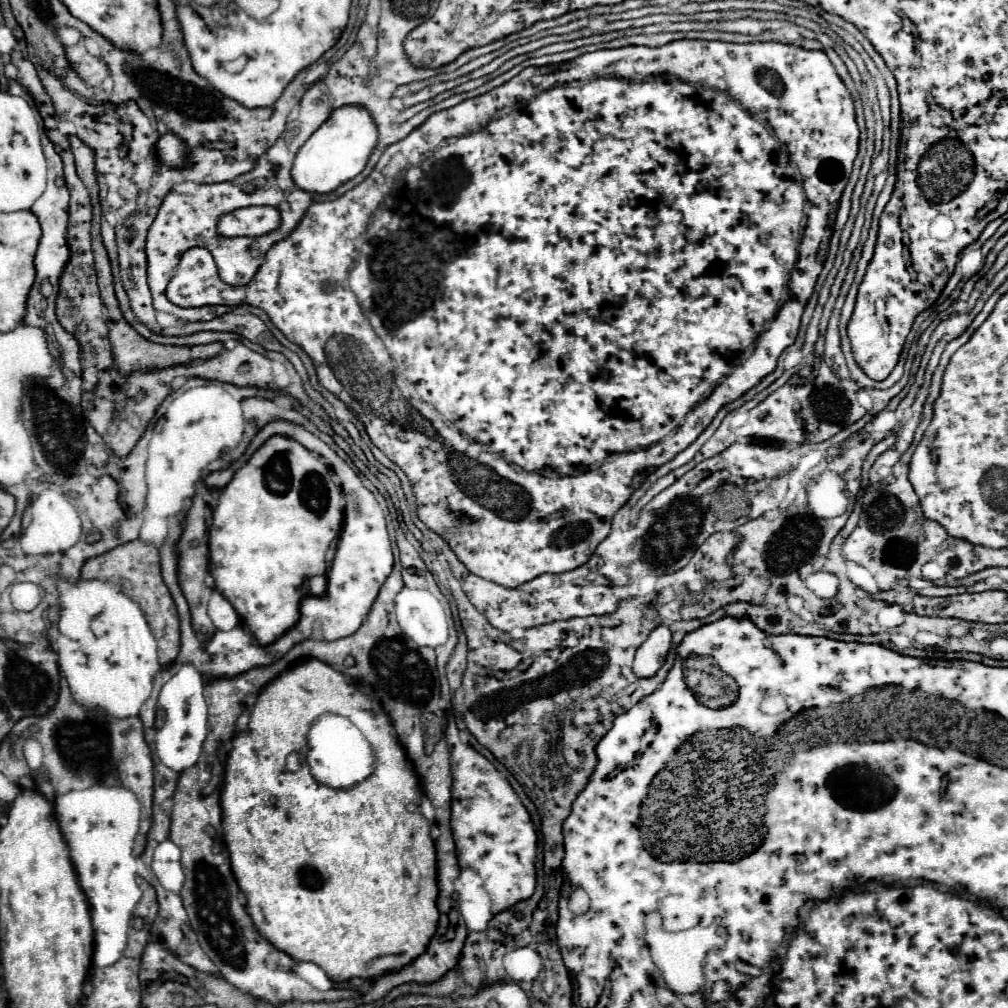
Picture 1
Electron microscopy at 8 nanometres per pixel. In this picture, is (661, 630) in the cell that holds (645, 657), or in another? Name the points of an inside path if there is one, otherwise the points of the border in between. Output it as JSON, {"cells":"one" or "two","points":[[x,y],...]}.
{"cells":"one","points":[[652,644]]}

